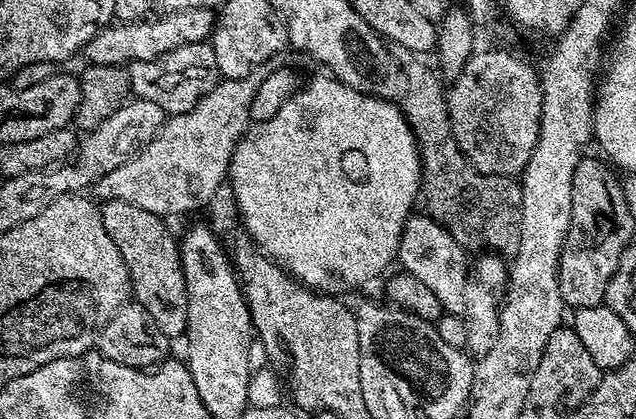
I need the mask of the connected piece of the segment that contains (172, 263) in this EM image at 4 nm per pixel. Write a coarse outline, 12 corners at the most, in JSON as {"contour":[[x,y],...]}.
{"contour":[[124,200],[99,206],[132,297],[171,340],[187,284],[166,219]]}

